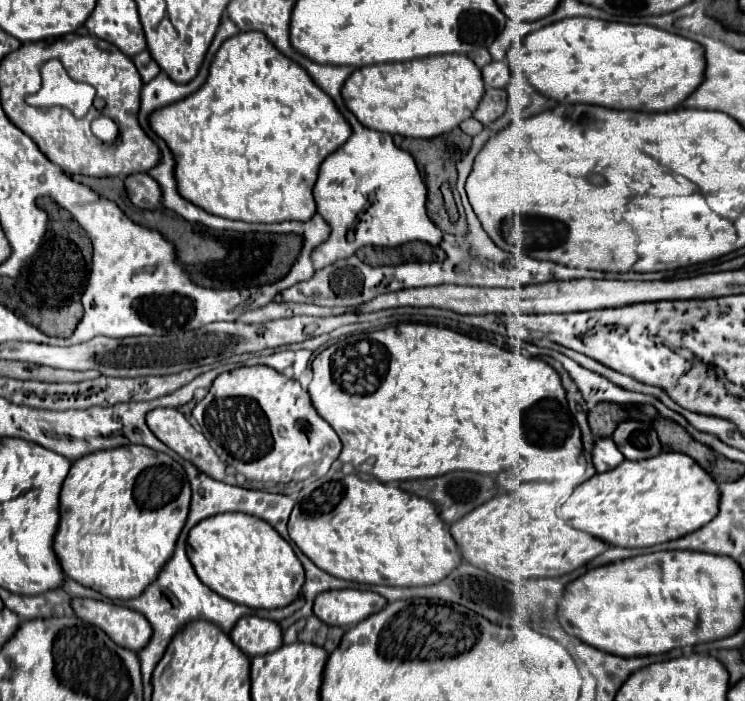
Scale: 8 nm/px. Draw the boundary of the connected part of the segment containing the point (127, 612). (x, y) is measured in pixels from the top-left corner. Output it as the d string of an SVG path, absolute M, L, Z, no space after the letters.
M73 598L73 604L79 618L103 628L123 648L139 652L153 636L149 620L131 608L89 598Z

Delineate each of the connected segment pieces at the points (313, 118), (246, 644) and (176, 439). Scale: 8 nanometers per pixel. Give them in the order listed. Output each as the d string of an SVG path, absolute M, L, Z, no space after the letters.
M239 32L225 40L215 54L203 88L187 96L187 100L171 104L171 108L161 108L149 118L149 124L175 154L179 194L215 216L243 222L309 220L317 212L313 186L319 166L351 136L351 126L331 96L299 64L279 54L263 32Z
M245 616L231 630L231 640L249 656L263 656L283 646L281 626L273 620Z
M157 408L147 412L149 430L181 458L195 464L215 480L223 480L223 462L209 446L207 438L197 432L175 408Z

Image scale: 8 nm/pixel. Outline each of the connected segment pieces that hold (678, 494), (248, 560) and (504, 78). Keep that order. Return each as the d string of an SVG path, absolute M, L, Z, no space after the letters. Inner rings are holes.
M681 452L629 462L595 474L579 484L563 504L563 518L591 536L623 548L647 548L677 540L715 518L719 510L719 488L715 480Z
M217 514L195 526L187 538L187 556L203 584L249 608L289 606L305 584L305 570L291 544L271 524L249 514Z
M507 60L501 62L491 62L483 70L483 80L491 88L507 88L509 78L511 78L511 66Z

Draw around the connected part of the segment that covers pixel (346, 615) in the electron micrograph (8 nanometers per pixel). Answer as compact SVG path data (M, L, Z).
M331 590L321 592L315 598L313 612L325 624L345 626L357 624L367 616L381 612L385 604L387 600L383 600L383 596L369 590Z

